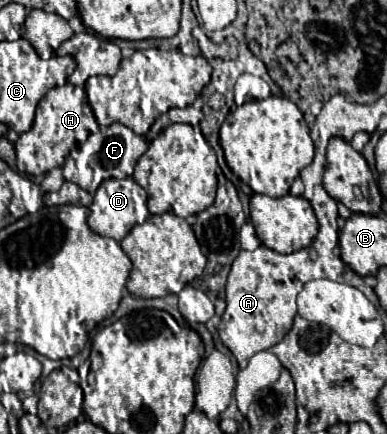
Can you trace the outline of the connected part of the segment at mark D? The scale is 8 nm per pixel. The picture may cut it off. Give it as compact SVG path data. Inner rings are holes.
M106 179L96 195L94 203L90 205L90 215L88 215L88 225L94 233L102 237L112 237L116 241L122 241L126 233L136 225L144 223L148 219L148 207L146 207L146 191L132 179Z

